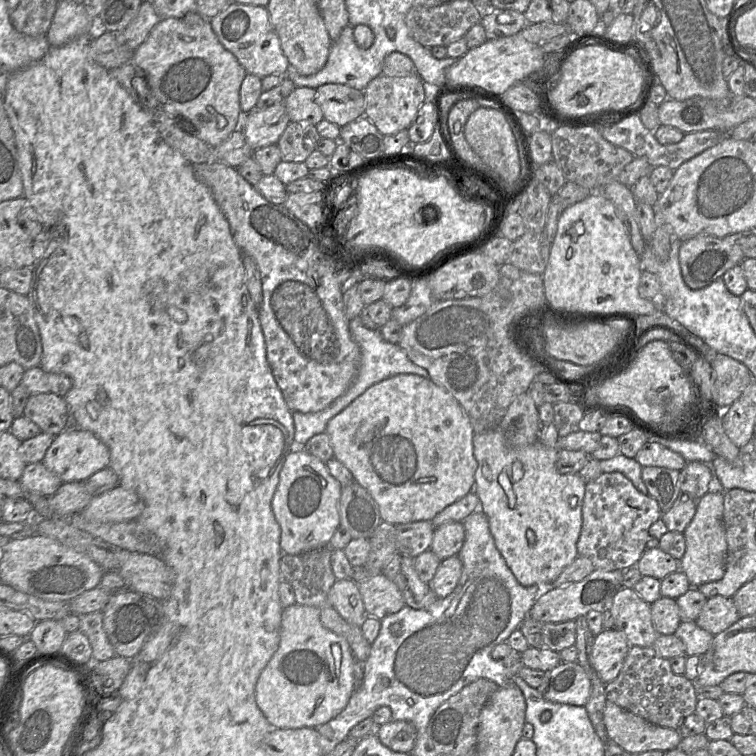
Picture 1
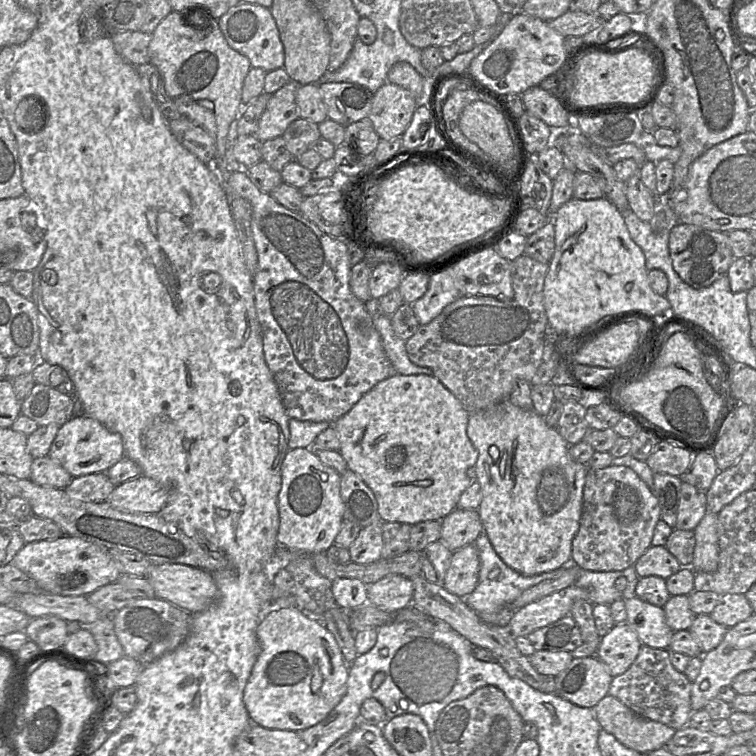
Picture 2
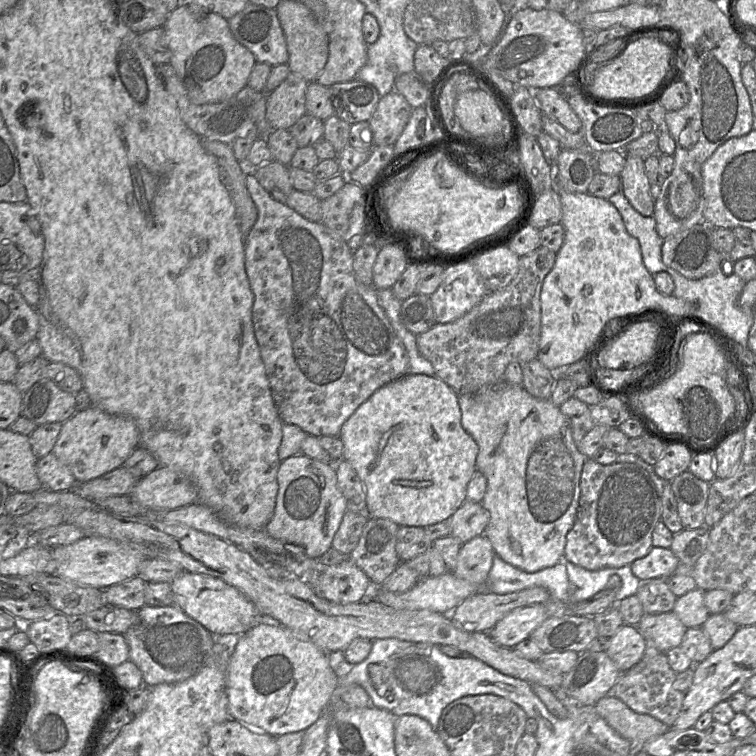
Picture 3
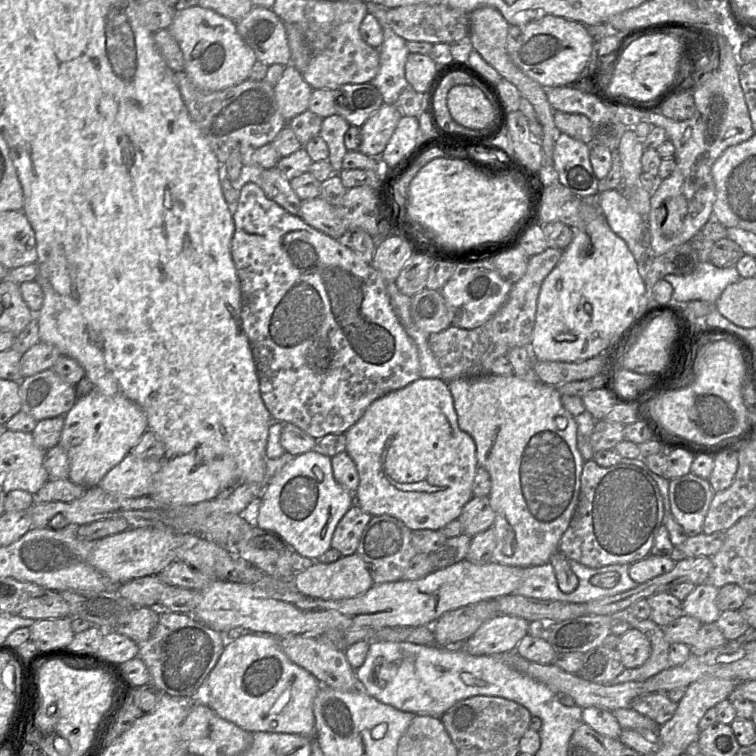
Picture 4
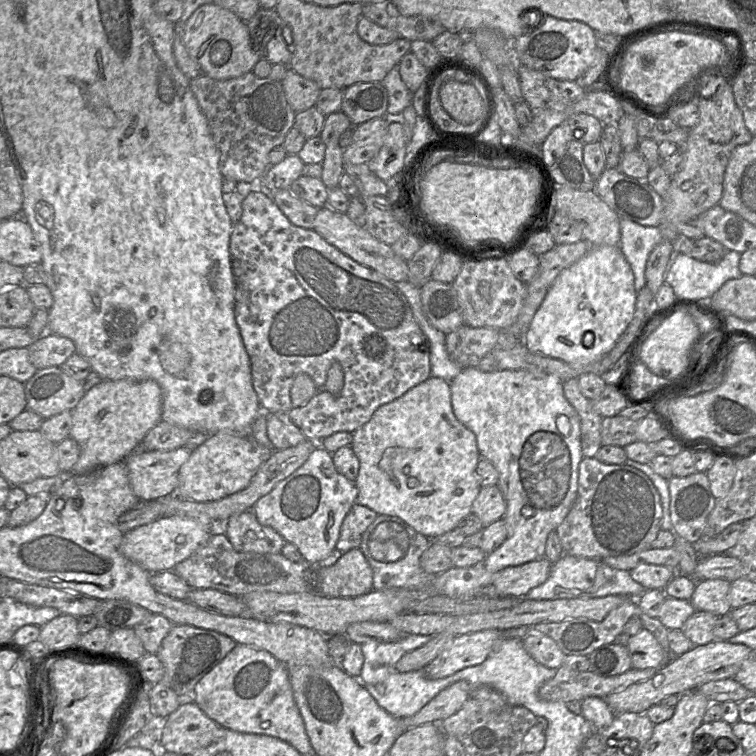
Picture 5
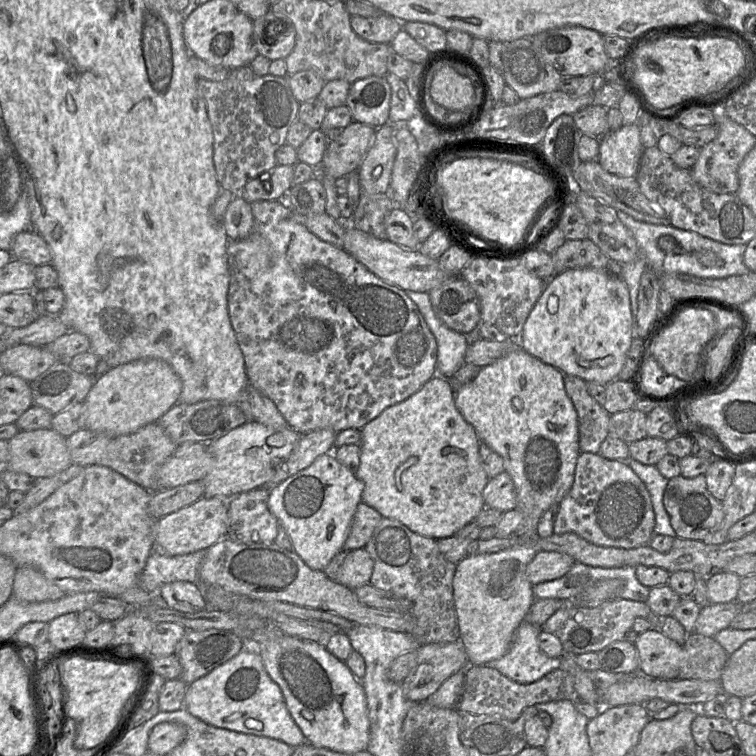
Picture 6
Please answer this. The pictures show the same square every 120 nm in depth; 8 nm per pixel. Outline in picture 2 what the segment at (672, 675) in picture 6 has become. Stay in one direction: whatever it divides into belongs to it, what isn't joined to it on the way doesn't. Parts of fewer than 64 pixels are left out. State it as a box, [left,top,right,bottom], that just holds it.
[596,624,642,678]

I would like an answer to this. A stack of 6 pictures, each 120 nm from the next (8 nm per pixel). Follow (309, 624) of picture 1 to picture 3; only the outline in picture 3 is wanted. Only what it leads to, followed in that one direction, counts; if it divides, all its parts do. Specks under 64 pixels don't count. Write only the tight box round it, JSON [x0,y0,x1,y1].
[225,623,340,737]

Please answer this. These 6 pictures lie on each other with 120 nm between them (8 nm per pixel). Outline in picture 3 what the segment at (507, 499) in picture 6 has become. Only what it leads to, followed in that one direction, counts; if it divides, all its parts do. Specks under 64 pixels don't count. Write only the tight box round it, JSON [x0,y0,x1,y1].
[447,501,489,543]

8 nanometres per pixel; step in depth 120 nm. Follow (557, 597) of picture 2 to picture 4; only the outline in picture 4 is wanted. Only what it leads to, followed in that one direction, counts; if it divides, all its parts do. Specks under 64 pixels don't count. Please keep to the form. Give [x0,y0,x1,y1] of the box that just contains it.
[460,615,529,656]

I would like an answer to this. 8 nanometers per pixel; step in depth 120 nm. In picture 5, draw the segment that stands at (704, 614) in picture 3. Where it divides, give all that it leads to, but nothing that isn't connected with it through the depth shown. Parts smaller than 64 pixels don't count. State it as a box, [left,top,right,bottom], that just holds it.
[690,579,732,617]

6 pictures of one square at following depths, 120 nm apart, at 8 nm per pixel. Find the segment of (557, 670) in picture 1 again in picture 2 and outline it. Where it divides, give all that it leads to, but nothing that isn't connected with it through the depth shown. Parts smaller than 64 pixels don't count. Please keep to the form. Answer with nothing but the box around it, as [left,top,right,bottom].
[555,655,613,709]

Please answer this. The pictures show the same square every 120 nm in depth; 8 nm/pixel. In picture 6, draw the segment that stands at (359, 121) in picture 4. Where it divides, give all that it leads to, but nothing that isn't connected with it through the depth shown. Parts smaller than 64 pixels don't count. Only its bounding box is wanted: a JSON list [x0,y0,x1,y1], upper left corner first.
[346,76,390,128]

